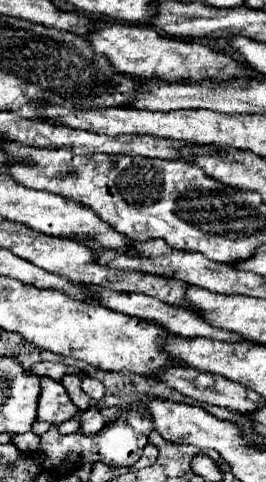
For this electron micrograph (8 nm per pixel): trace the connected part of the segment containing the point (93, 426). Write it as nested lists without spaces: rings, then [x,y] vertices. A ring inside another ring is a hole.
[[[96,407],[86,409],[86,413],[80,413],[80,429],[78,431],[82,435],[94,435],[94,433],[102,431],[102,427],[104,427],[104,419]]]

